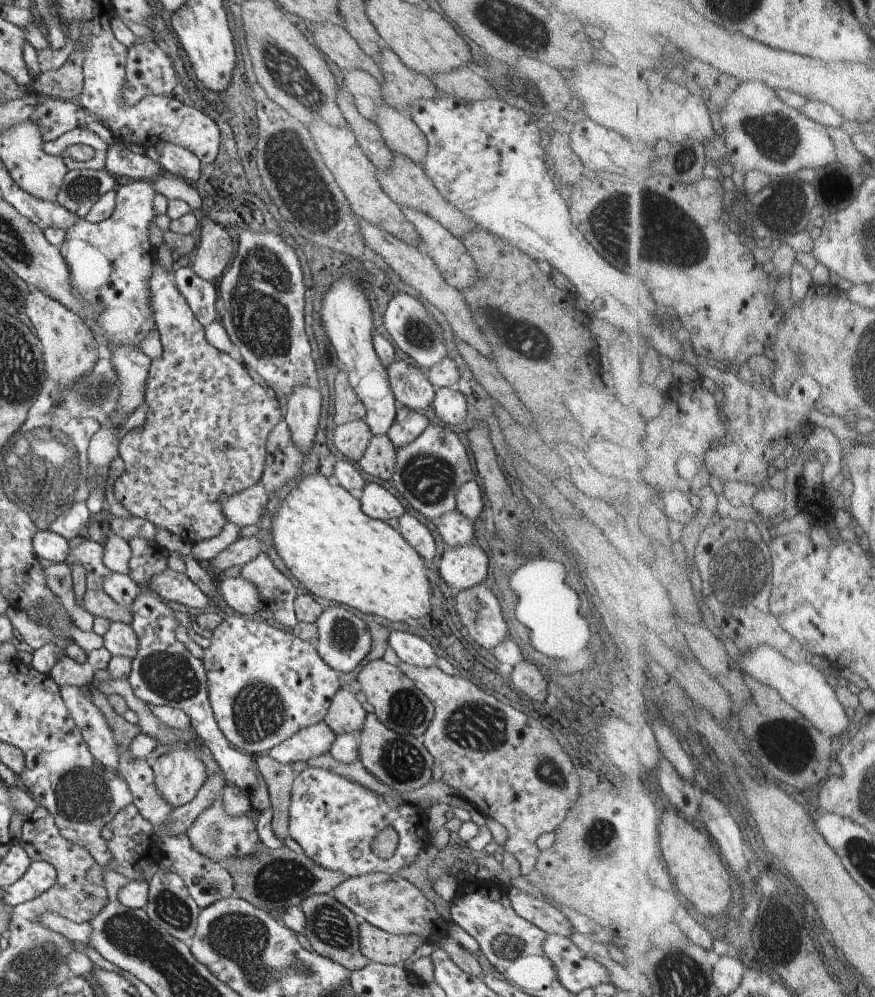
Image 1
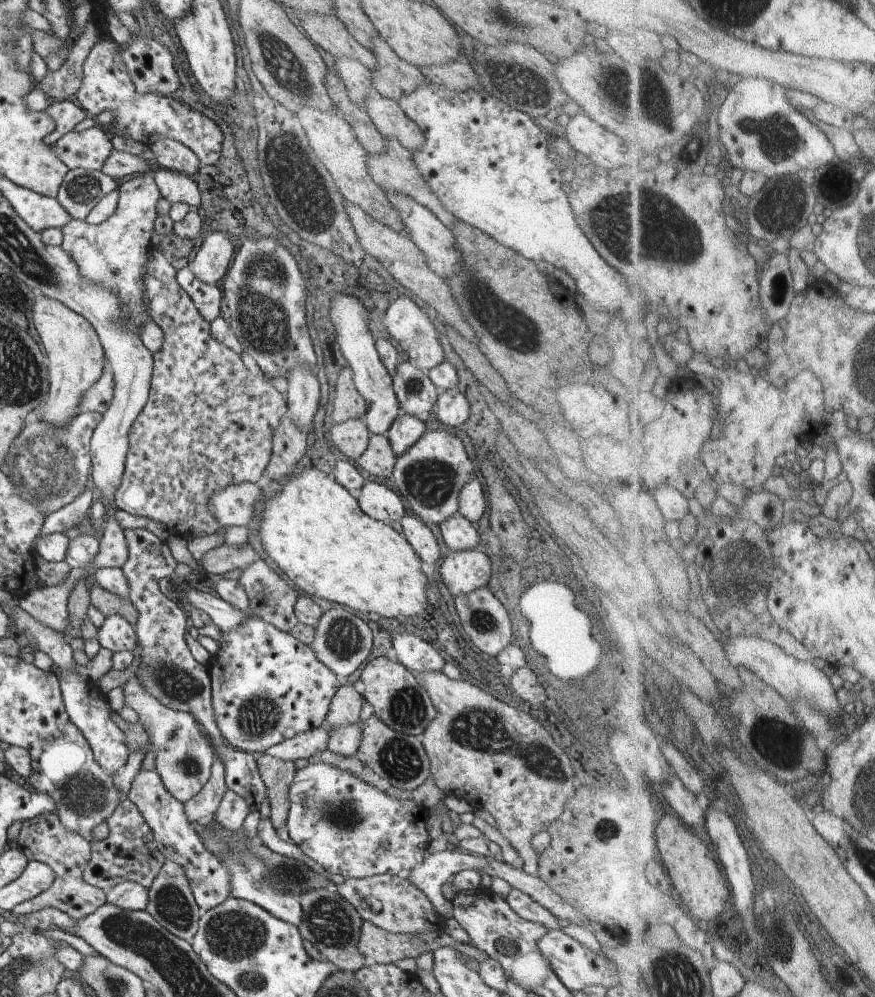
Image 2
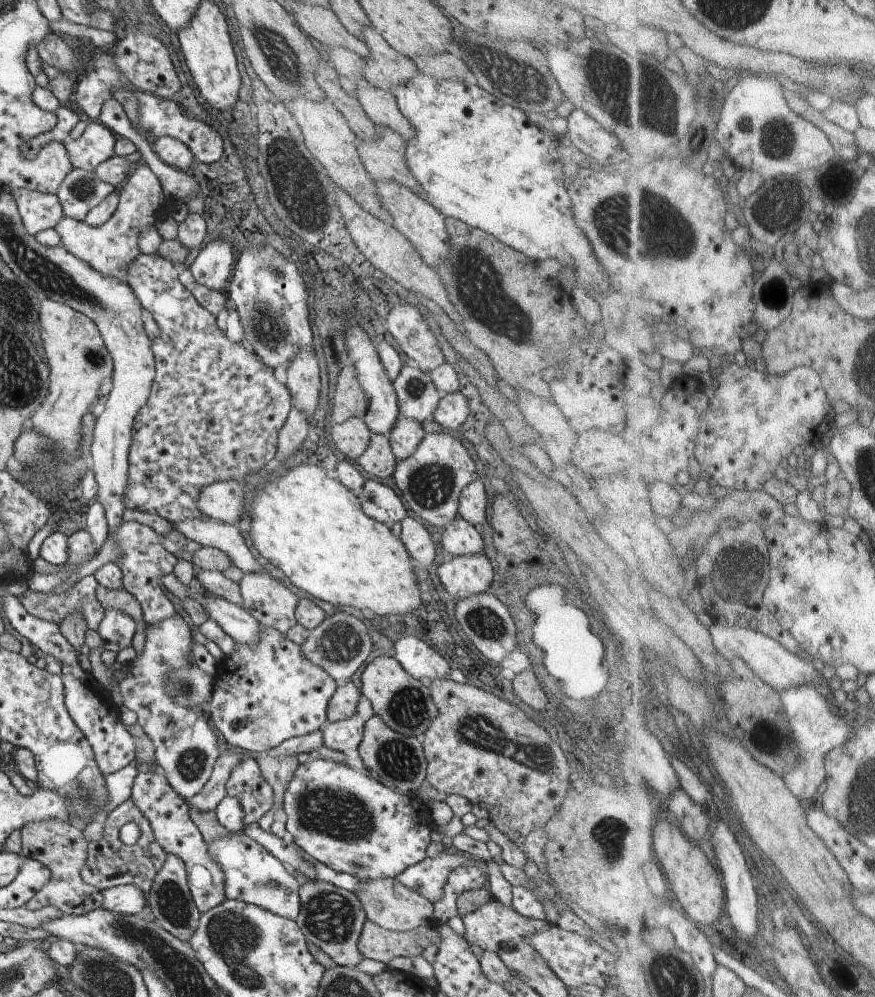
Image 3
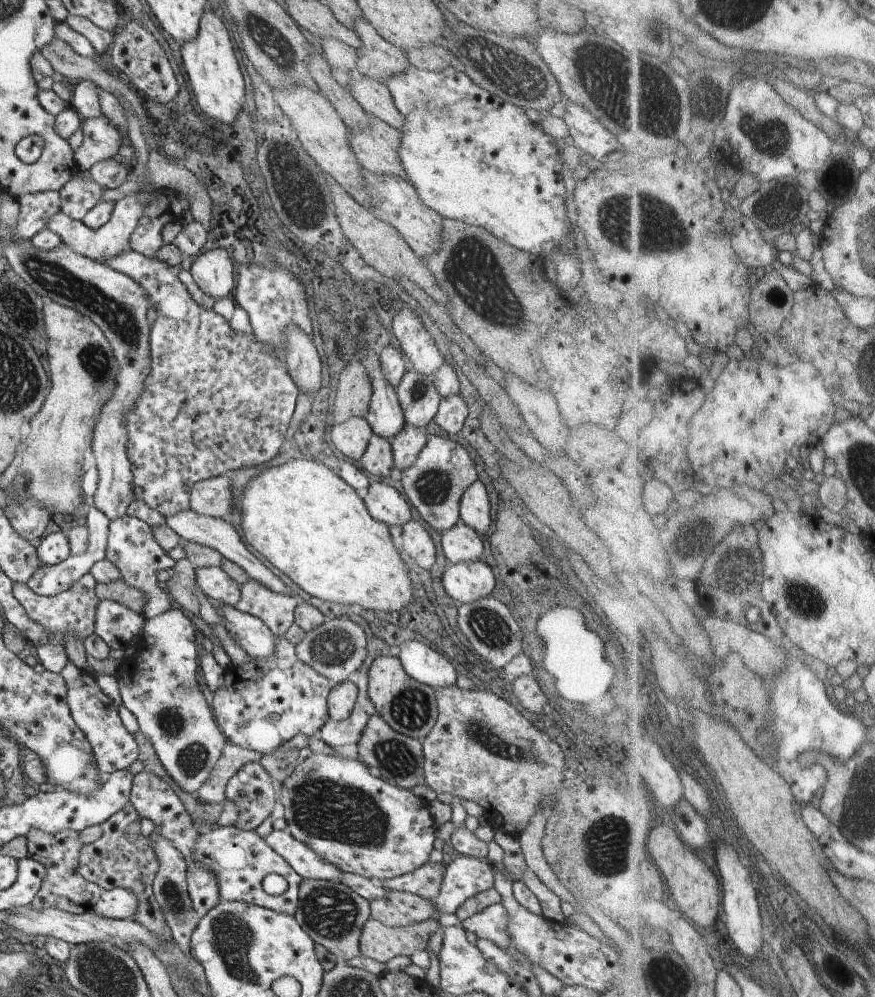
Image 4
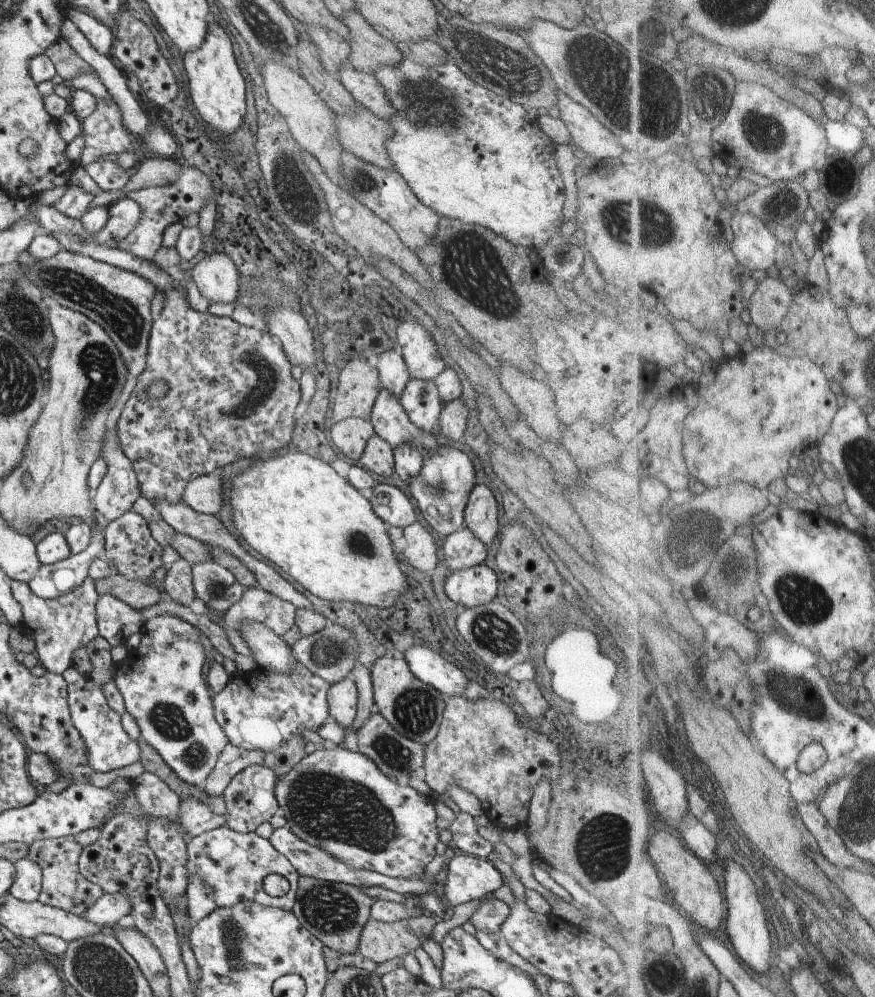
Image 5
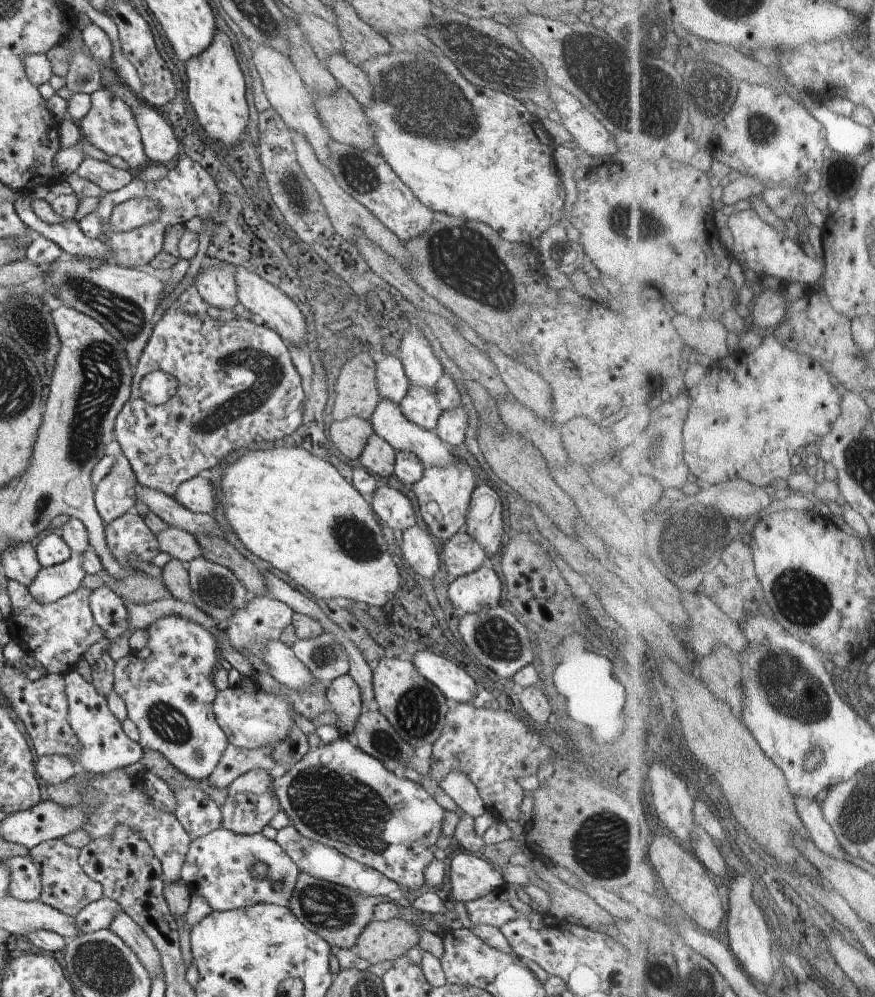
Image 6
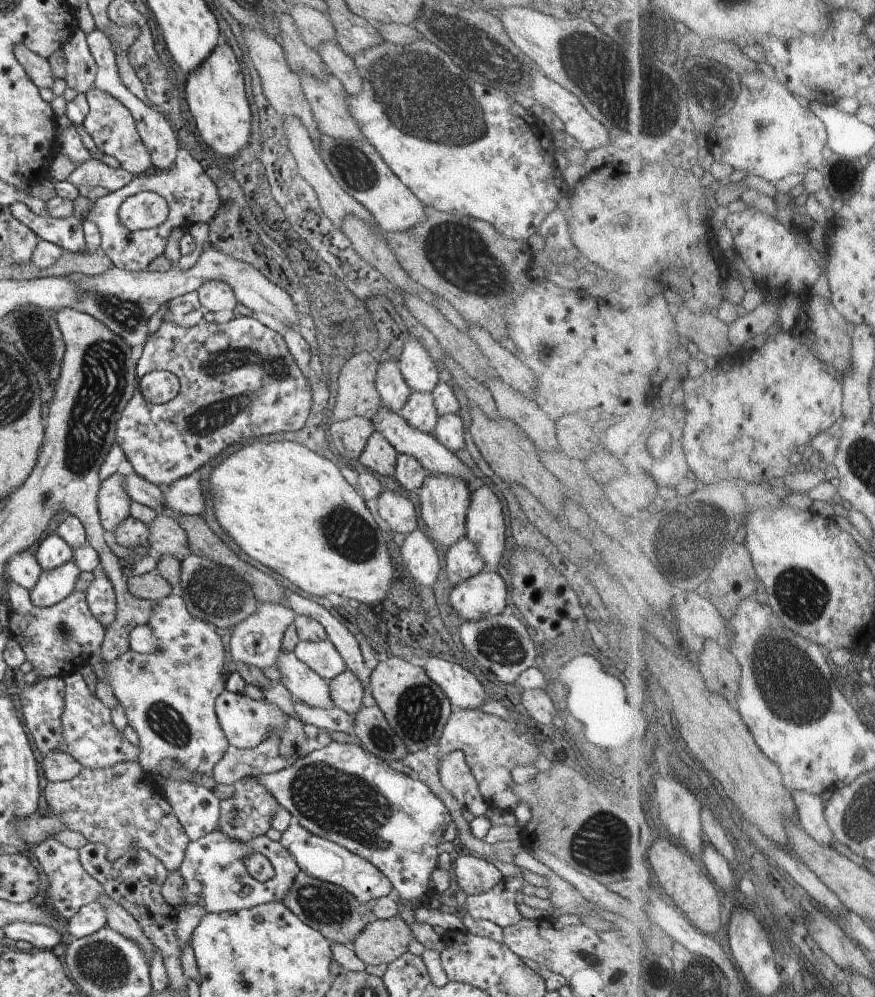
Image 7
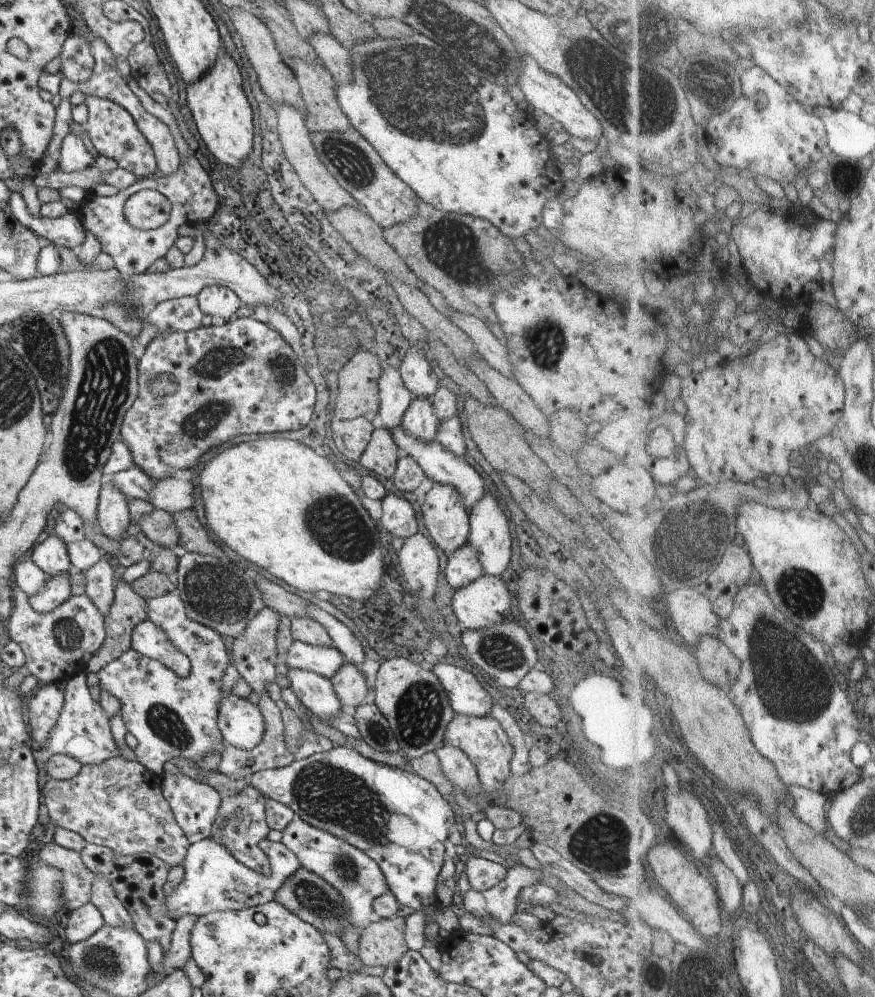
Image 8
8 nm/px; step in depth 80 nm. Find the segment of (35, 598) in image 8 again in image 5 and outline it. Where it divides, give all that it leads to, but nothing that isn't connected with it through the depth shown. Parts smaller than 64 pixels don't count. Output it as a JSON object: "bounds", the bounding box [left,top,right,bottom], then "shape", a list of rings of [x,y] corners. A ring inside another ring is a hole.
{"bounds":[27,510,107,600],"shape":[[[96,510],[94,514],[96,514],[96,521],[91,524],[92,536],[89,545],[82,552],[71,554],[63,561],[53,565],[42,565],[30,582],[27,582],[36,596],[44,600],[52,600],[72,592],[89,575],[90,565],[96,556],[103,557],[104,529],[107,522]]]}

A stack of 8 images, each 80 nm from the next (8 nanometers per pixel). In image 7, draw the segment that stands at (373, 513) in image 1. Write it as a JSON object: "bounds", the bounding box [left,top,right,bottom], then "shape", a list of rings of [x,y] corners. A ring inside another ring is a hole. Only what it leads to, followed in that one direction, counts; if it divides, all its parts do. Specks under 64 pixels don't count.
{"bounds":[377,489,417,535],"shape":[[[382,489],[377,498],[377,510],[394,533],[401,532],[407,535],[417,527],[414,506],[398,492]]]}

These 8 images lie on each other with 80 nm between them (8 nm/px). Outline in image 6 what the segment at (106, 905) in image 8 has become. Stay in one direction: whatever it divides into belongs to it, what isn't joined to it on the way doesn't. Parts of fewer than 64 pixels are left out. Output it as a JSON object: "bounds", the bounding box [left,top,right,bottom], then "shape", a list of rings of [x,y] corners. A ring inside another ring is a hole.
{"bounds":[109,913,163,979],"shape":[[[118,913],[109,929],[136,954],[151,979],[163,974],[161,958],[153,940],[126,913]]]}

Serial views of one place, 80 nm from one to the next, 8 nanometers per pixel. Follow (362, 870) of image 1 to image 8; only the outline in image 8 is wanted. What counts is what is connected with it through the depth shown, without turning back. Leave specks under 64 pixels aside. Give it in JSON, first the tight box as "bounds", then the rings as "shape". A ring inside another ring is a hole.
{"bounds":[250,745,458,914],"shape":[[[334,745],[326,752],[314,753],[279,769],[254,773],[250,779],[251,786],[260,795],[291,808],[295,816],[306,824],[345,840],[374,860],[399,904],[426,914],[439,907],[436,900],[436,878],[444,857],[450,853],[445,840],[451,829],[458,827],[458,821],[452,807],[431,782],[414,773],[372,761],[351,746],[342,745]]]}

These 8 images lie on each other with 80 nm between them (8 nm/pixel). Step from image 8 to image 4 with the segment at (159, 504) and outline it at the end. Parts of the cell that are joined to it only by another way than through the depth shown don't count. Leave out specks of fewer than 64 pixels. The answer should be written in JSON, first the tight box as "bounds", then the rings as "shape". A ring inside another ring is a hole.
{"bounds":[190,476,234,518],"shape":[[[230,476],[212,477],[195,484],[190,491],[191,509],[198,514],[228,518],[232,514],[234,506],[234,494],[232,494],[232,481]]]}

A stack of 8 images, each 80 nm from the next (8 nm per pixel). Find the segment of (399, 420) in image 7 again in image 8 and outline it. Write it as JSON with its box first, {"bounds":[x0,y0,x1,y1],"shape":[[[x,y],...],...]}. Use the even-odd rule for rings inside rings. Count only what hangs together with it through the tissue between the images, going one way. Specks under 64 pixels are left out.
{"bounds":[390,422,485,512],"shape":[[[400,422],[400,425],[396,425],[390,434],[392,440],[395,440],[396,446],[405,450],[407,456],[411,456],[422,467],[428,478],[431,478],[434,483],[448,483],[450,486],[453,486],[463,496],[467,512],[474,508],[476,502],[485,493],[484,480],[474,467],[464,461],[463,457],[457,457],[455,454],[452,454],[436,440],[423,441],[412,436],[404,430],[402,422]]]}

